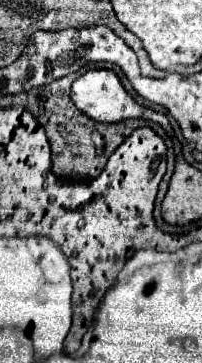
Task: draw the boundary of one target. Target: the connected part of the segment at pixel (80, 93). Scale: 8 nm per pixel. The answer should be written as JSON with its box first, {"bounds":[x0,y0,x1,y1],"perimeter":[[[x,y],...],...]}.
{"bounds":[71,69,143,123],"perimeter":[[[91,69],[83,73],[71,85],[71,101],[81,113],[101,123],[119,123],[125,119],[139,119],[143,115],[143,107],[133,101],[133,97],[123,89],[119,77],[109,69]]]}

